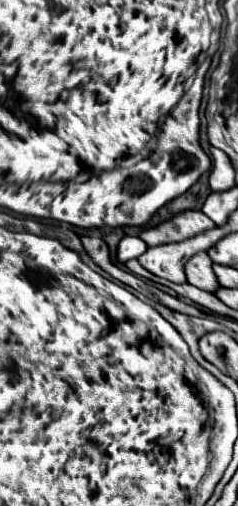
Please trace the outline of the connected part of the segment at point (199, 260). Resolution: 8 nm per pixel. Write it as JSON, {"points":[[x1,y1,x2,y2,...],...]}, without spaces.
{"points":[[198,253,186,263,186,277,188,277,190,285,204,289,204,291,214,293,220,287,220,283,216,281,216,275,212,271,212,259,208,257,208,253]]}

